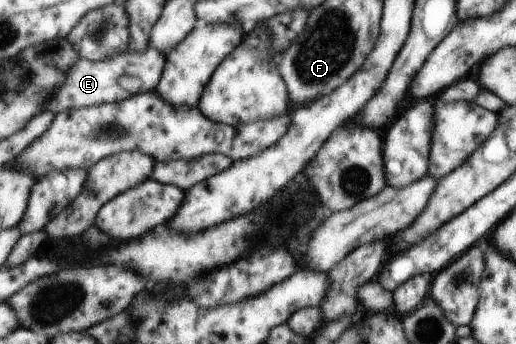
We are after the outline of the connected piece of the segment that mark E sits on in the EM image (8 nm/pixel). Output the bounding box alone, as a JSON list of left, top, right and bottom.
[47,48,165,114]

